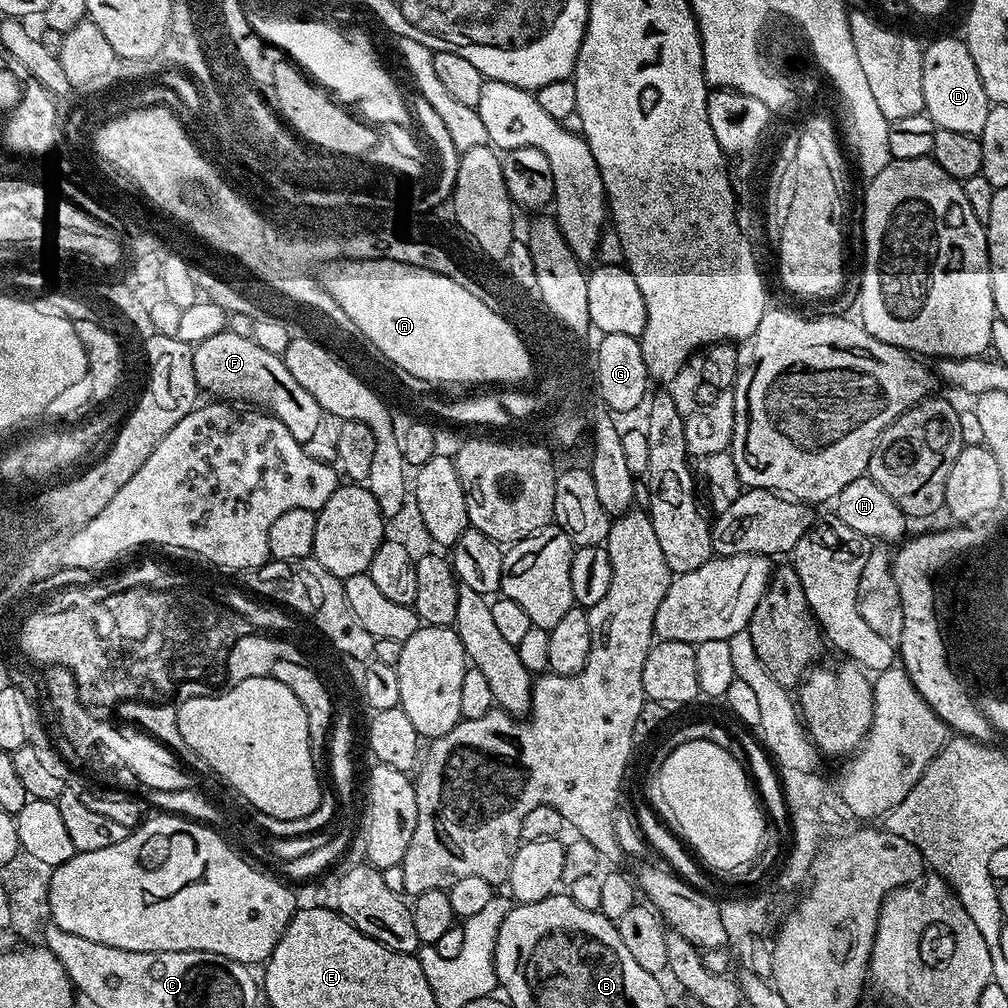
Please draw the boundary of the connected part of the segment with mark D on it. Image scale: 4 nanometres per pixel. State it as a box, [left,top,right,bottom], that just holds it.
[922,36,990,136]

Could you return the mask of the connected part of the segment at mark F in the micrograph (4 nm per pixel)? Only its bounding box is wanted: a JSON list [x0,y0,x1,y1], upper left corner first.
[192,330,324,445]

